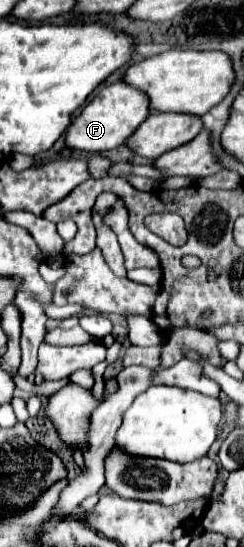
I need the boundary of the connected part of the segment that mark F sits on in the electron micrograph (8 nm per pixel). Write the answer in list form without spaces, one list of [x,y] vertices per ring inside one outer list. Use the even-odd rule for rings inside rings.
[[[118,81],[104,89],[100,89],[80,111],[80,115],[66,129],[66,149],[70,151],[86,151],[86,153],[102,153],[116,149],[136,131],[136,127],[148,117],[148,101],[144,93],[138,89],[130,89],[126,83]]]

